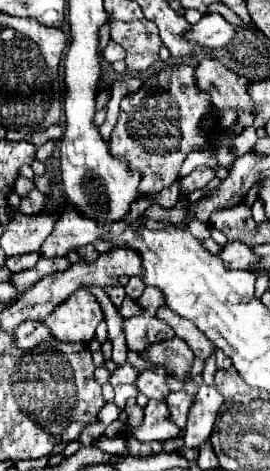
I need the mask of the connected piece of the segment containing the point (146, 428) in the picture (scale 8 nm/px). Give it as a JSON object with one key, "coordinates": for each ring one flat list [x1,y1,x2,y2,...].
{"coordinates":[[149,399,141,425,135,425,133,429,127,429,127,433,131,437,137,437,137,441,141,441,141,443,149,443,149,441,173,439,173,437,179,435,179,429,177,429,177,425,173,425,167,419,165,401]]}

